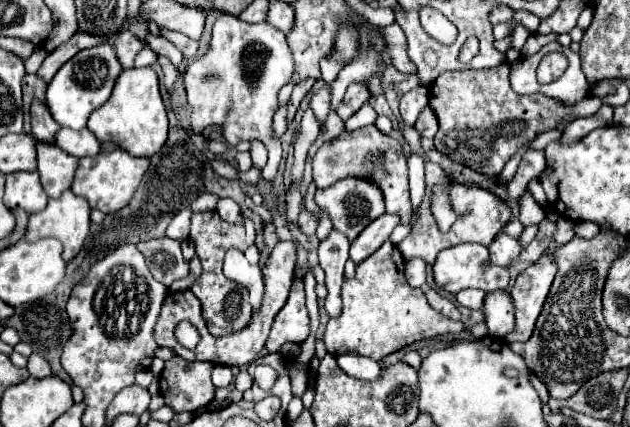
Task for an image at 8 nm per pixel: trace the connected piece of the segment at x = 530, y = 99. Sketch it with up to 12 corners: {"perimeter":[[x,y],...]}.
{"perimeter":[[507,63],[429,87],[435,149],[487,177],[539,133],[589,117],[517,95]]}

